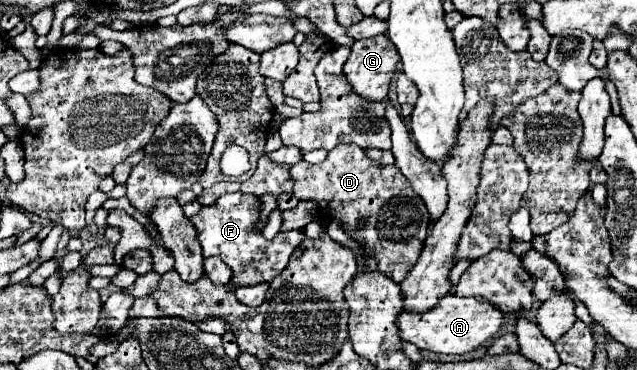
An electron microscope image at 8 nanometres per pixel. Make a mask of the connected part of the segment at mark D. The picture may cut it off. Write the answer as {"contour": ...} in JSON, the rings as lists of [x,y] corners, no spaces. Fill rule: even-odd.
{"contour":[[[340,144],[334,150],[328,152],[326,160],[320,164],[308,164],[298,162],[292,166],[292,178],[296,178],[294,184],[294,196],[298,200],[312,200],[318,204],[320,216],[326,220],[336,220],[342,224],[344,232],[356,240],[366,254],[370,254],[368,268],[386,274],[396,284],[400,284],[412,266],[416,264],[416,258],[420,256],[420,250],[424,246],[426,228],[428,228],[428,210],[422,202],[422,198],[412,190],[410,182],[402,176],[402,172],[396,166],[380,166],[366,158],[364,150],[356,144]]]}

